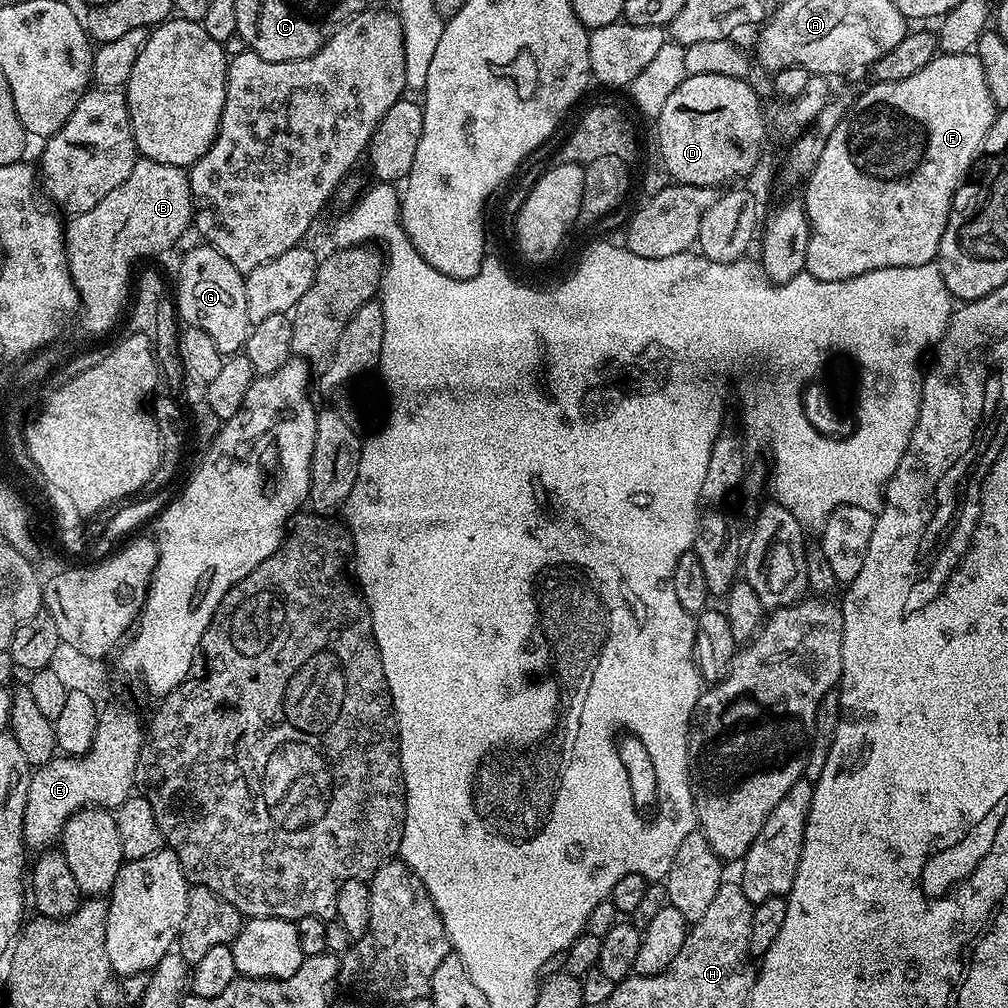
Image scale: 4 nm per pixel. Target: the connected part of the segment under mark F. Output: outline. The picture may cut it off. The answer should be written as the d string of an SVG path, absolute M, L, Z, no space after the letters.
M971 51L949 56L938 54L925 68L918 70L918 74L910 74L910 78L882 80L873 85L873 88L868 88L865 92L861 91L857 95L851 110L835 127L834 134L827 139L826 146L823 147L822 158L818 159L818 164L814 166L813 172L806 177L808 189L804 192L802 203L808 215L810 246L806 246L804 271L814 278L826 282L838 282L839 280L849 280L855 276L865 276L870 270L909 268L910 266L933 263L940 254L942 234L946 230L954 194L959 190L961 184L969 179L984 147L986 134L990 134L992 124L998 115L990 86L986 86L986 74L982 62Z

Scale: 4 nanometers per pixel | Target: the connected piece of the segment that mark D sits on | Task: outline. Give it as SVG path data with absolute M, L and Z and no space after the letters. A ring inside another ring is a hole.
M726 74L685 75L678 90L666 98L662 114L654 117L656 144L660 147L659 163L675 183L716 188L727 180L736 180L752 172L760 164L760 151L764 148L766 108L760 105L760 96L748 85L747 79L730 78Z

